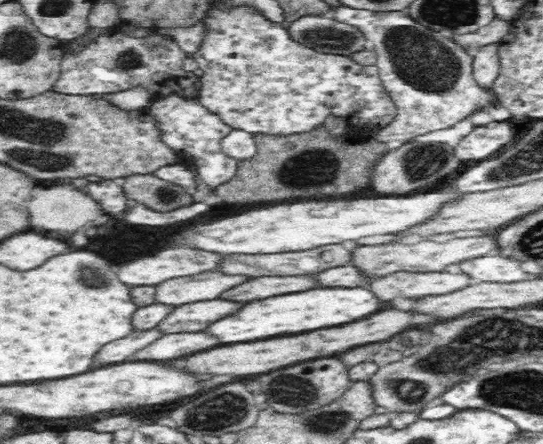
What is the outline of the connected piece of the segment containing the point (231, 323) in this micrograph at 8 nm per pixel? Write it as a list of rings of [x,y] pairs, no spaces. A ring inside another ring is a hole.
[[[313,288],[297,294],[271,296],[271,298],[243,304],[237,312],[211,322],[205,328],[205,334],[217,338],[219,344],[253,342],[253,340],[263,340],[281,334],[299,334],[305,330],[311,332],[317,328],[347,324],[363,316],[369,316],[377,310],[379,310],[377,300],[365,288]]]

